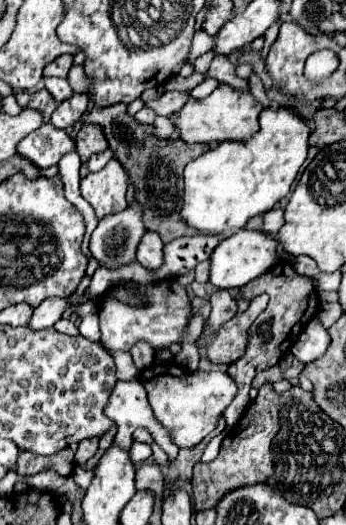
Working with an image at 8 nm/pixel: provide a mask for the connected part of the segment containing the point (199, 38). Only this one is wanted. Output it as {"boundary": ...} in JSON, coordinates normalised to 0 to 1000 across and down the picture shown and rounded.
{"boundary":[[[572,55],[566,67],[561,67],[561,78],[555,78],[555,97],[549,97],[555,112],[543,112],[543,120],[561,120],[561,112],[566,112],[572,105],[607,97],[613,86],[618,86],[618,74],[613,74],[601,63],[590,63],[584,55]]]}

